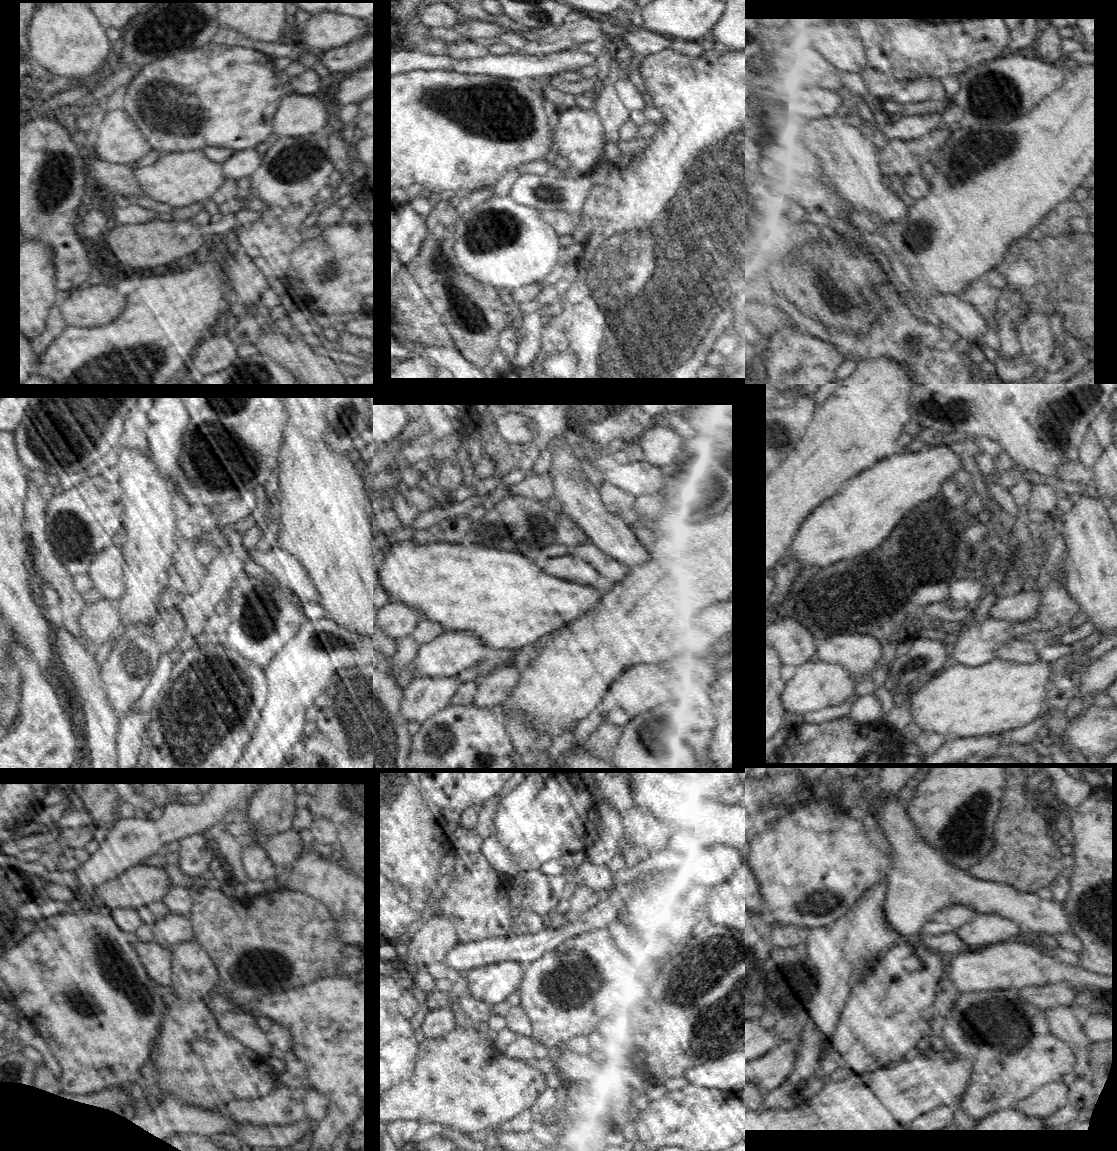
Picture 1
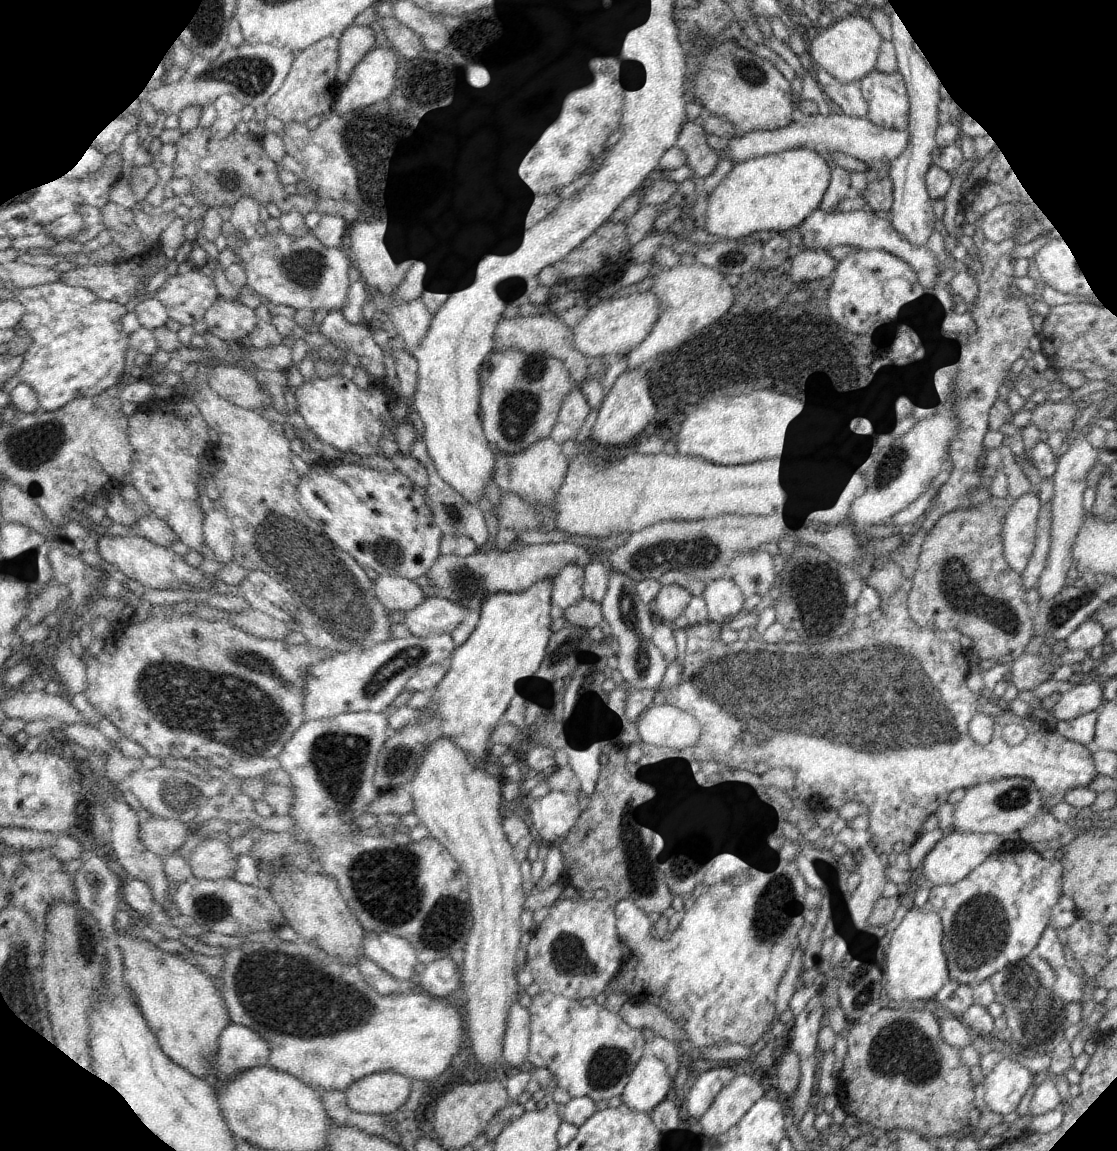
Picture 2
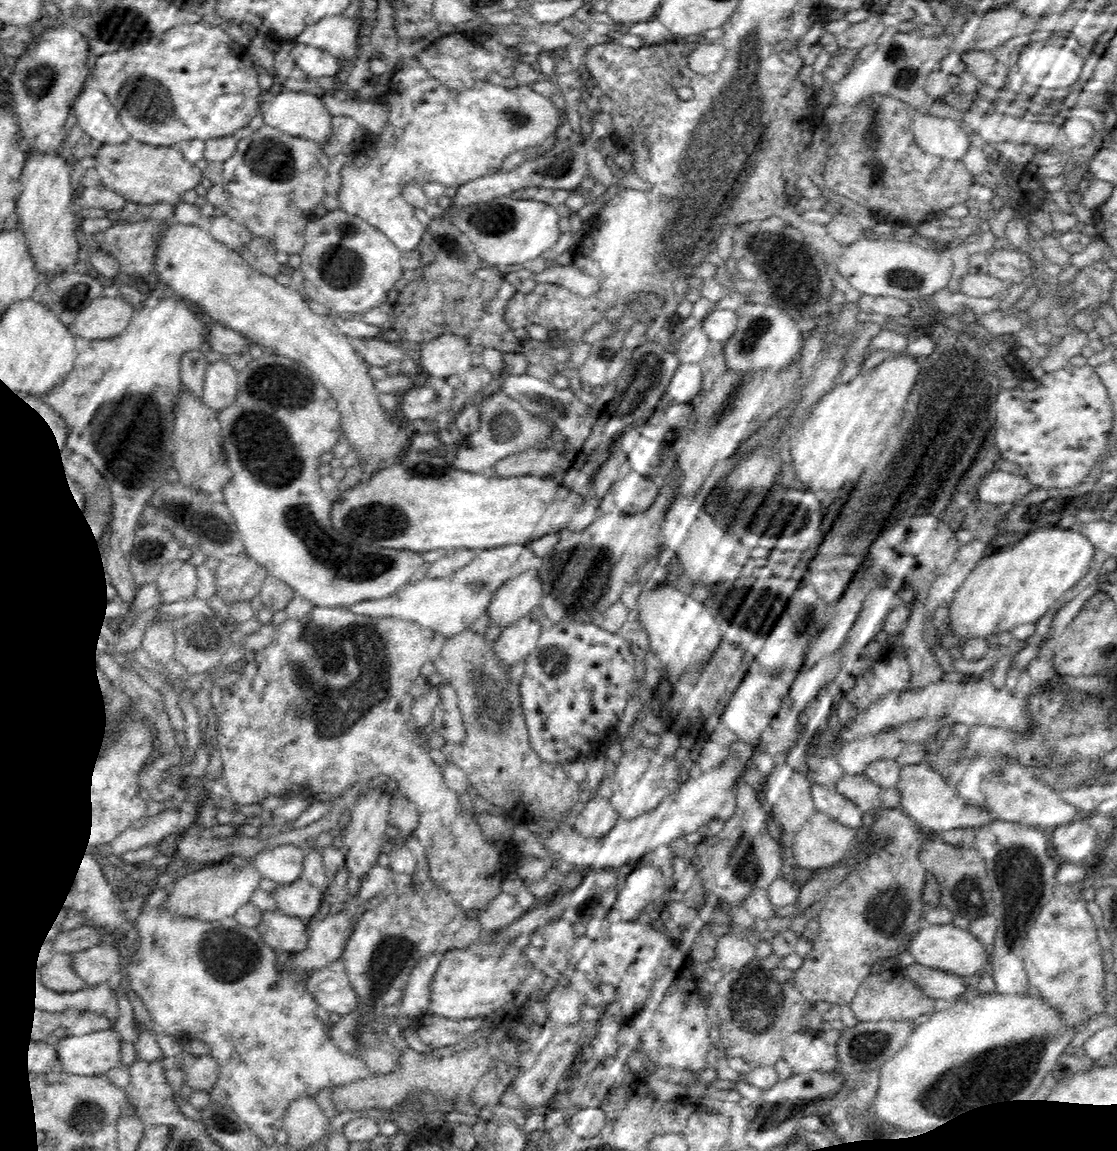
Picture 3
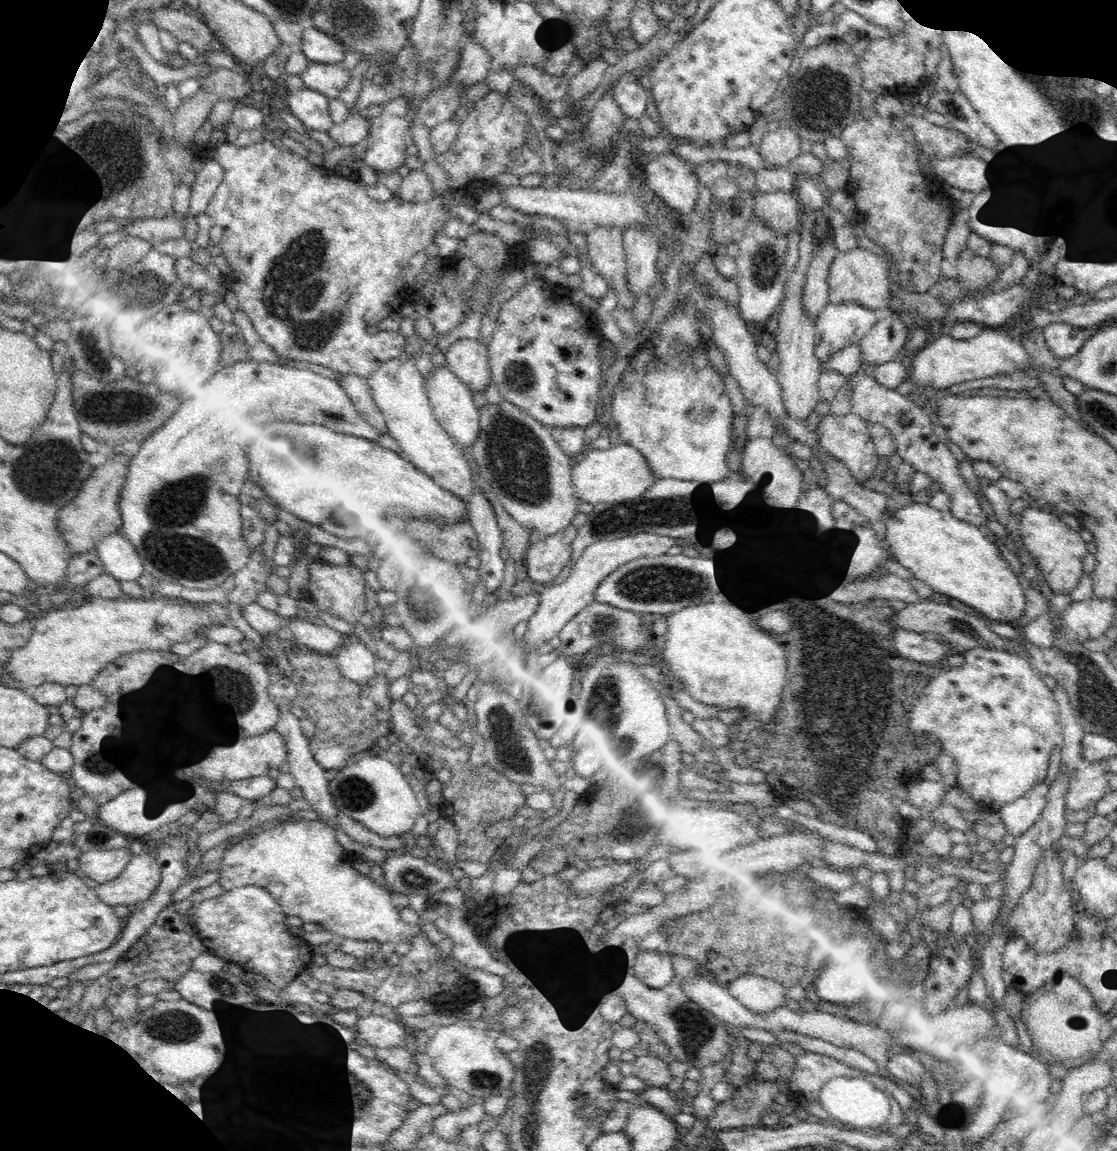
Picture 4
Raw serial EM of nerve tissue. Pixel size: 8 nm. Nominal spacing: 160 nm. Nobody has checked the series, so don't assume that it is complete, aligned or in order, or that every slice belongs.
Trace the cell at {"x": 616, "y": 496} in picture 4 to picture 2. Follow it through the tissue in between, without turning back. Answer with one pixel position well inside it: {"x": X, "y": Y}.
{"x": 448, "y": 358}

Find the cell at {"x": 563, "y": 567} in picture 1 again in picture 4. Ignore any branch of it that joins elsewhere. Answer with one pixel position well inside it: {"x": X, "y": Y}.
{"x": 545, "y": 559}

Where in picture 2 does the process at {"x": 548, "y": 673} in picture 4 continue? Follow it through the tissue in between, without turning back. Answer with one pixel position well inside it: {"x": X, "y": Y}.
{"x": 670, "y": 601}

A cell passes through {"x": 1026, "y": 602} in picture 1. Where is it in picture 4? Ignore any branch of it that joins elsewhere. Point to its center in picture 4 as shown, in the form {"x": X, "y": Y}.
{"x": 910, "y": 645}

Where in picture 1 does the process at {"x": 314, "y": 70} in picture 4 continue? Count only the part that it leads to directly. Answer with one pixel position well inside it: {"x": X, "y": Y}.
{"x": 170, "y": 929}

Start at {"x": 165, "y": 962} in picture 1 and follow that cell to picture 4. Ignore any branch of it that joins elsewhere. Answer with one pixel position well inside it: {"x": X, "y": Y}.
{"x": 318, "y": 47}

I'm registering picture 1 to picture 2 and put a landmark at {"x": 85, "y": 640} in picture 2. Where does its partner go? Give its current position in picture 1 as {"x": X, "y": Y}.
{"x": 153, "y": 821}

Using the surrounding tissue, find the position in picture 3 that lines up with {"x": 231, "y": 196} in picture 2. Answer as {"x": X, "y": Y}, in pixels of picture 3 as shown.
{"x": 751, "y": 986}

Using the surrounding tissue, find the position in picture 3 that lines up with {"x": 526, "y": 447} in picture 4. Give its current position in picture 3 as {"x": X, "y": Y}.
{"x": 572, "y": 604}

